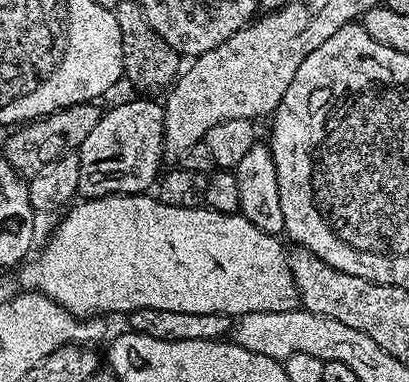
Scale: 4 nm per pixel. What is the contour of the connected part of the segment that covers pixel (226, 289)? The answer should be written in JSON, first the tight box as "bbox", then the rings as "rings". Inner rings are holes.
{"bbox":[18,193,300,316],"rings":[[[145,193],[79,200],[63,216],[39,258],[32,257],[18,273],[24,291],[52,298],[72,316],[127,316],[137,309],[238,316],[249,312],[285,312],[300,305],[288,251],[283,251],[276,235],[253,228],[240,213],[222,214],[204,205],[177,208]],[[47,282],[64,282],[63,291],[54,290]]]}

